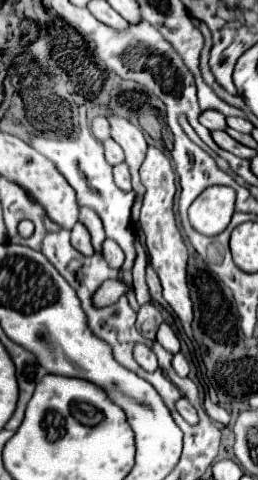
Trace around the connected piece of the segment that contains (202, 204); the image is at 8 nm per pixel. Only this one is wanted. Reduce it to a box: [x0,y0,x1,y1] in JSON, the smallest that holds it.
[188,185,236,235]

